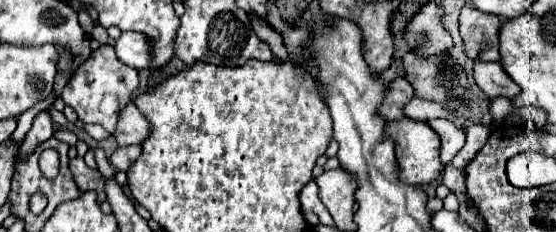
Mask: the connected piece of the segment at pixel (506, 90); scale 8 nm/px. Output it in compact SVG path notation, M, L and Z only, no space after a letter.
M474 63L474 79L478 87L484 91L484 95L492 101L496 97L512 99L520 93L518 83L514 83L508 73L502 69L500 63Z

